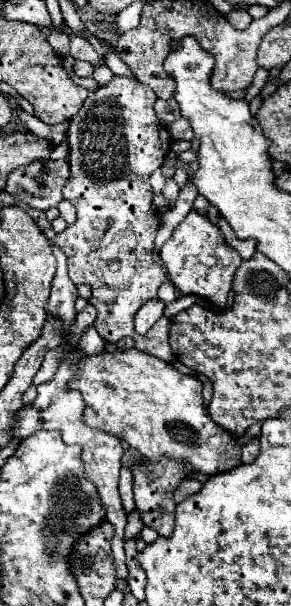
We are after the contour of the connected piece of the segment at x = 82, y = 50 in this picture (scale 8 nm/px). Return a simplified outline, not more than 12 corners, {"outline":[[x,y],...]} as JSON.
{"outline":[[71,35],[69,55],[93,67],[105,65],[83,37]]}

